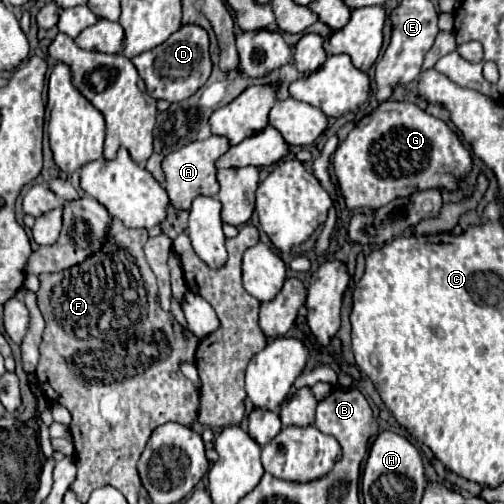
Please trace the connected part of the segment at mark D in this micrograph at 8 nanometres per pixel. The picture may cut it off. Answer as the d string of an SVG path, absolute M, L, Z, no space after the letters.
M182 25L176 33L172 33L162 45L132 57L140 77L146 83L146 91L154 99L166 99L170 103L184 101L194 95L208 79L212 71L212 61L208 53L208 33L198 25Z

